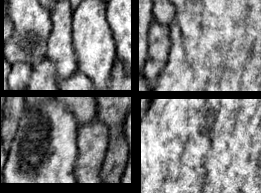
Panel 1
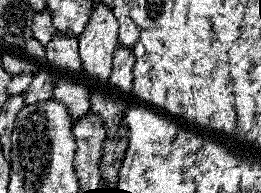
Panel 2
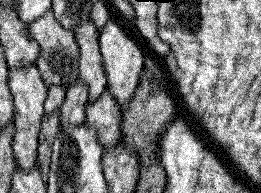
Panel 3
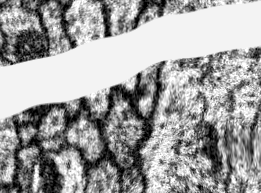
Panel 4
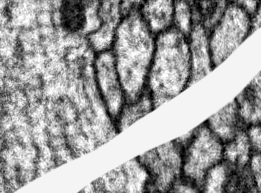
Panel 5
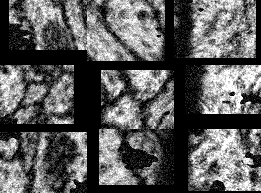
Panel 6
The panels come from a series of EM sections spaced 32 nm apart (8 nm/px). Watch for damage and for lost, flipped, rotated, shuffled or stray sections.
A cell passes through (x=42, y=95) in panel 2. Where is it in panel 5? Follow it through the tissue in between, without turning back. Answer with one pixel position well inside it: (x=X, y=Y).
(x=237, y=153)

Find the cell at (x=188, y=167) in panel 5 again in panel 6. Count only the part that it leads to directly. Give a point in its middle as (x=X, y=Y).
(x=125, y=114)

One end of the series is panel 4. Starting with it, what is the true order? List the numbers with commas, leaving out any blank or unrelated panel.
4, 6, 3, 1, 2, 5

